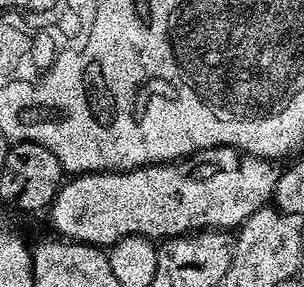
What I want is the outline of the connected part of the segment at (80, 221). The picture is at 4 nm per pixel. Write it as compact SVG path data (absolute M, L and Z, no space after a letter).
M218 145L216 149L201 149L174 163L143 165L126 173L80 173L59 186L49 214L60 238L100 247L110 247L120 237L166 239L198 231L235 231L272 200L277 176L275 165L274 160L243 153L232 145Z

